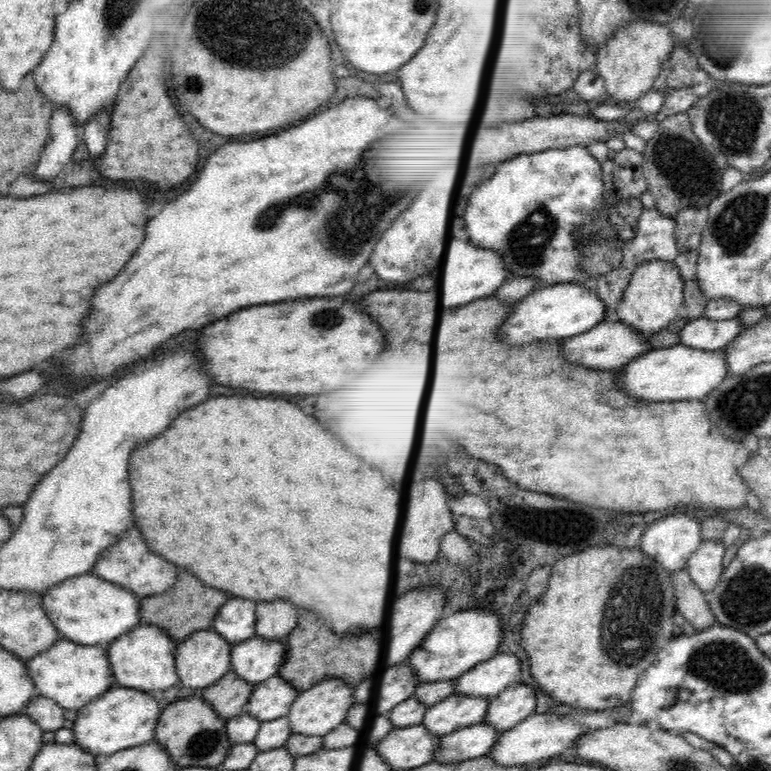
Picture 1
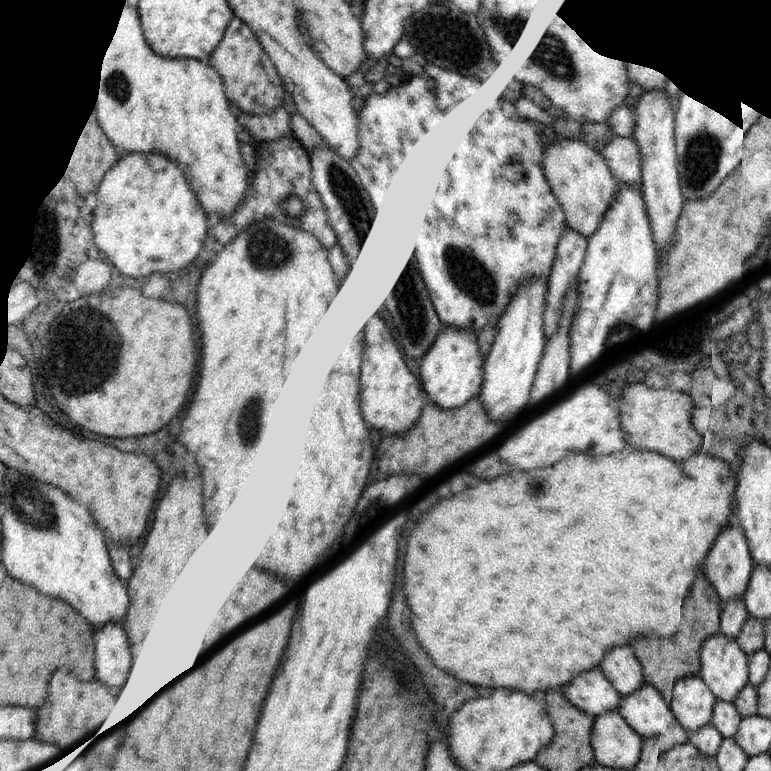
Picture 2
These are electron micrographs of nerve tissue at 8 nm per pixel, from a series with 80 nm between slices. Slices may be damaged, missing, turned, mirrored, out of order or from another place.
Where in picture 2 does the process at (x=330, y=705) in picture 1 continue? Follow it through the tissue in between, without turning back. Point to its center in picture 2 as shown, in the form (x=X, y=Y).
(x=724, y=667)

